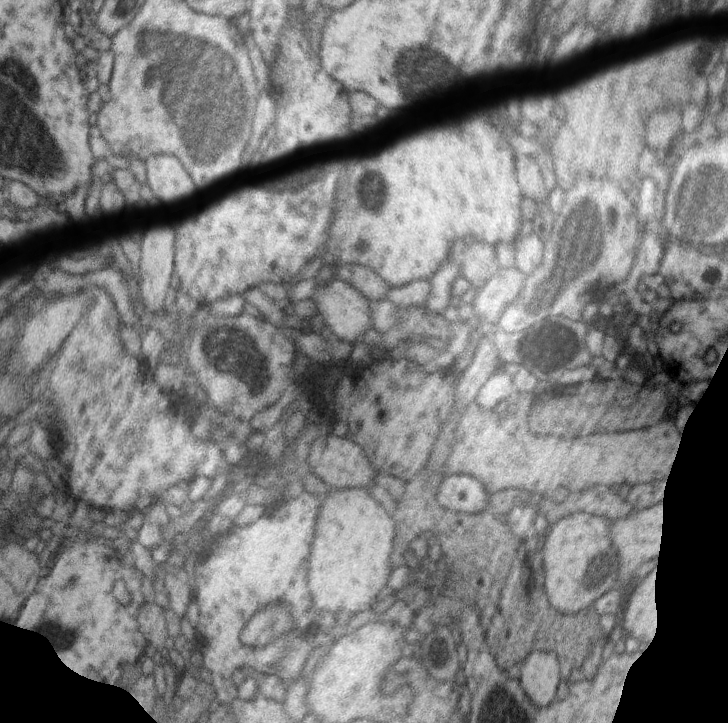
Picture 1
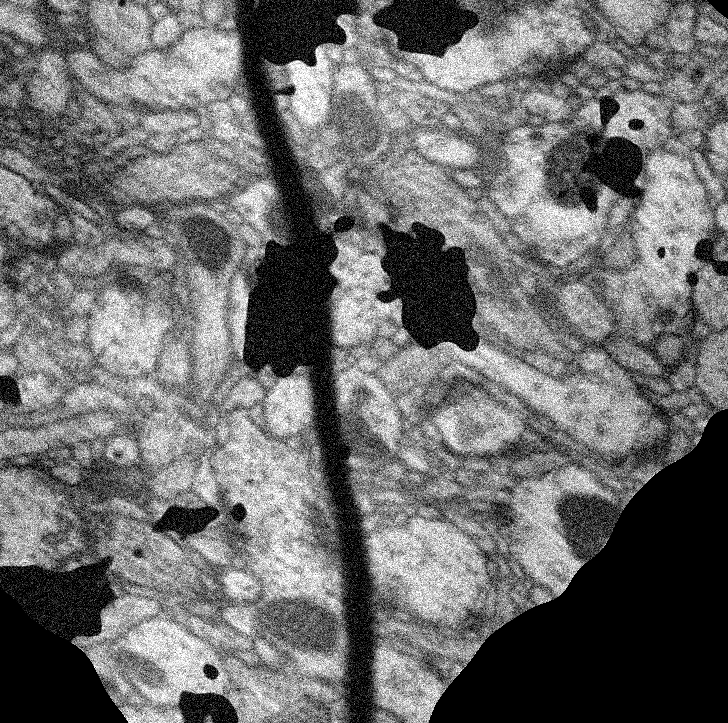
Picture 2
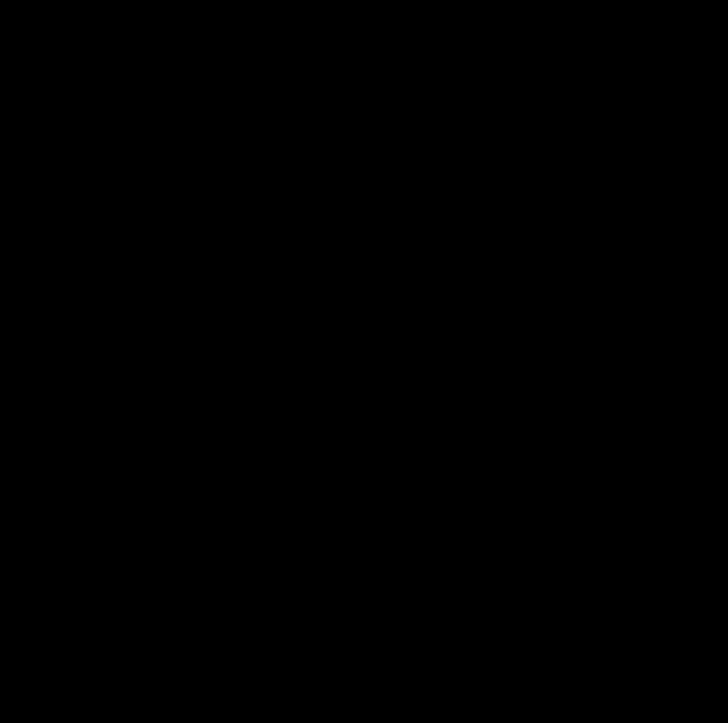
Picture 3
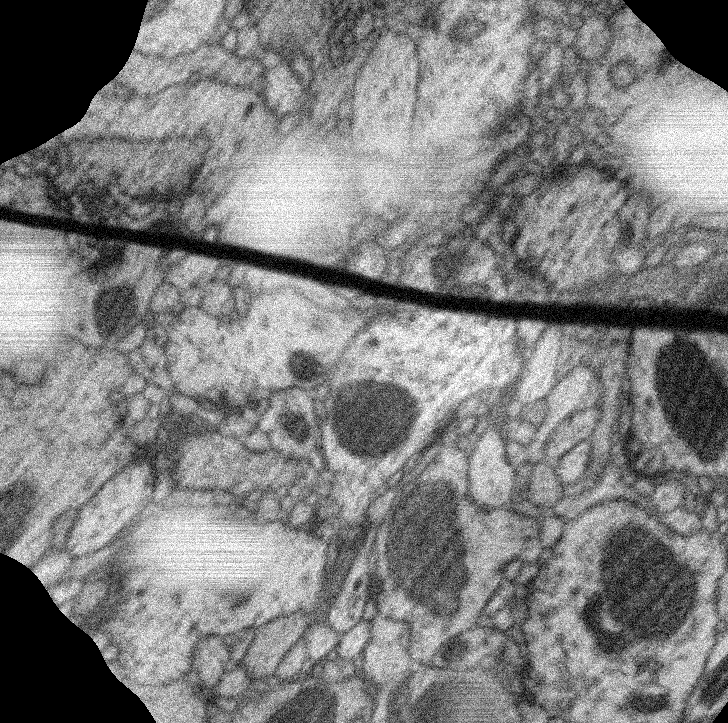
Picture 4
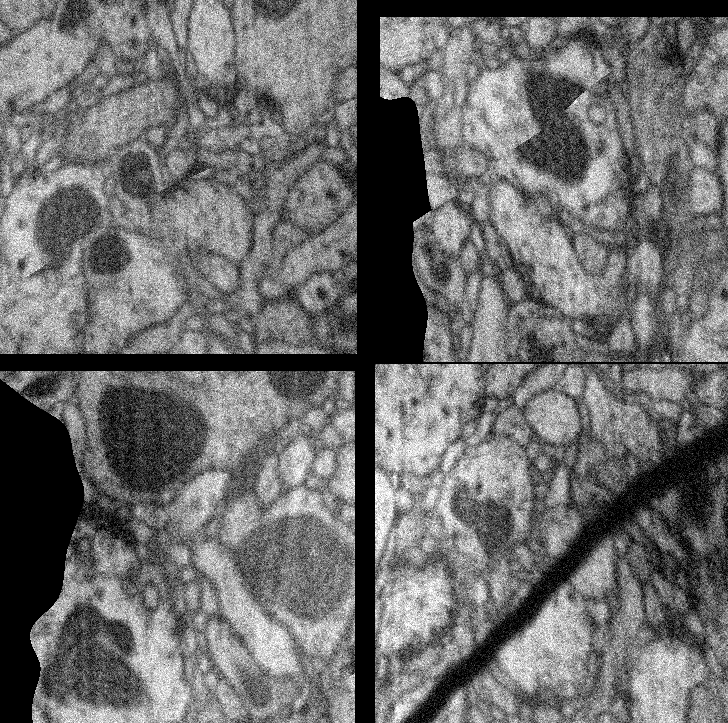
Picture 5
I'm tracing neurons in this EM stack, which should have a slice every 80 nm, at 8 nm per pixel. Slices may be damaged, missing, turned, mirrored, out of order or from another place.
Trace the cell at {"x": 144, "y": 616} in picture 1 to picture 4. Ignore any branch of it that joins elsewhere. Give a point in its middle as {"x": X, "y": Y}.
{"x": 593, "y": 43}

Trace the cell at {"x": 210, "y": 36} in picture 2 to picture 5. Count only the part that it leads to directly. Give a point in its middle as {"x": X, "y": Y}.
{"x": 20, "y": 74}

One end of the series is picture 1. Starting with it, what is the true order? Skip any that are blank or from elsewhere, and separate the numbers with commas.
1, 4, 5, 2

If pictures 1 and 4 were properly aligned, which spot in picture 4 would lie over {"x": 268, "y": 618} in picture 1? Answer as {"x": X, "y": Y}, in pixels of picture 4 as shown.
{"x": 454, "y": 39}

